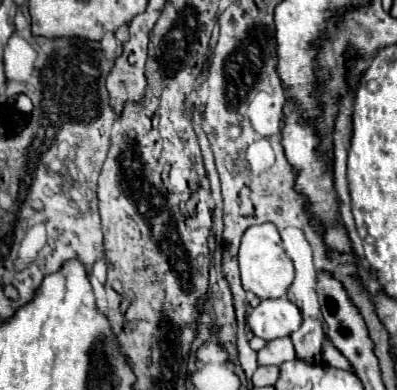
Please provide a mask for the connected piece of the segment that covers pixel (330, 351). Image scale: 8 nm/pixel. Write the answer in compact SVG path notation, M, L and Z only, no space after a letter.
M324 341L321 351L323 362L338 369L354 372L354 368L349 360L347 360L347 358L345 358L331 343Z

